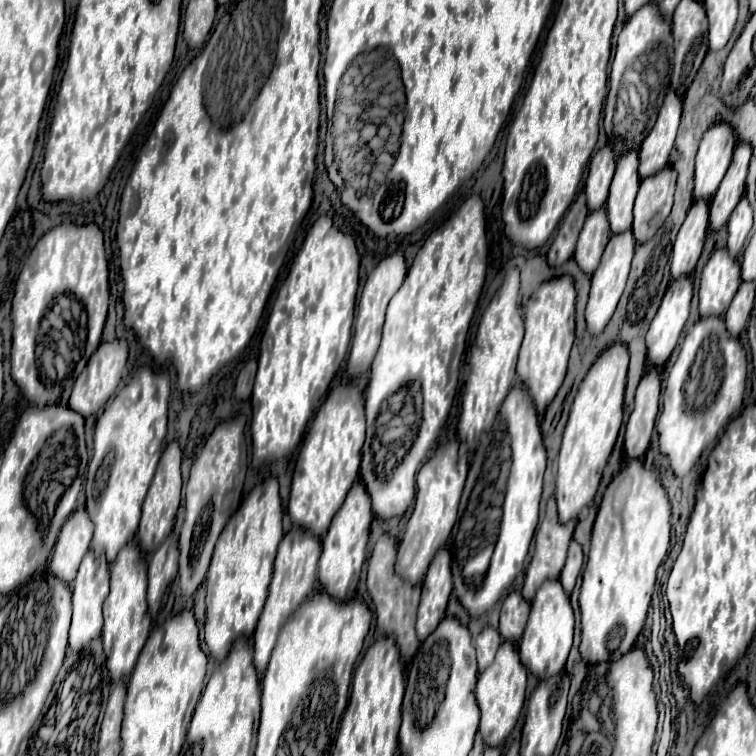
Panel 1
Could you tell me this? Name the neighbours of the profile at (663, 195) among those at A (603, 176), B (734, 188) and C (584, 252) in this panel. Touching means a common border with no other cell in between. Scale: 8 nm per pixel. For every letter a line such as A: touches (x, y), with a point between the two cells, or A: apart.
A: apart
B: apart
C: apart

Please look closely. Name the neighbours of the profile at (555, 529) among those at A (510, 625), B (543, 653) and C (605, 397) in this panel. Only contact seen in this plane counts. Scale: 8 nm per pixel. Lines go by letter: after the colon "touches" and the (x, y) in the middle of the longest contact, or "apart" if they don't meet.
A: touches (523, 596)
B: touches (541, 584)
C: touches (557, 516)

